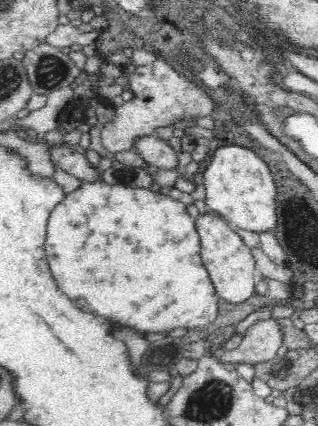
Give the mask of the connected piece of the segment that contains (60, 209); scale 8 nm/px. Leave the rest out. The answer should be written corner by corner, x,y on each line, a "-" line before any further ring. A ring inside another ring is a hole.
102,179
82,181
75,191
63,193
63,197
51,207
45,230
43,252
53,284
81,311
103,317
120,328
122,334
169,332
177,327
189,330
217,319
219,295
199,256
193,217
181,201
150,188
111,184
-
93,191
99,203
111,205
113,209
93,209

